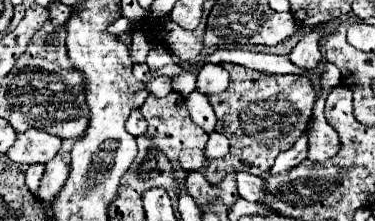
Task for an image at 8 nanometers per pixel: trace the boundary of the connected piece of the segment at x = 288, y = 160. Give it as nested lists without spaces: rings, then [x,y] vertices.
[[[306,131],[304,137],[300,137],[300,139],[294,143],[292,149],[282,151],[282,153],[276,157],[270,173],[272,173],[272,175],[278,175],[278,173],[284,173],[284,171],[290,171],[290,169],[296,167],[298,163],[302,163],[302,161],[306,159],[306,155],[308,155],[308,131]]]

